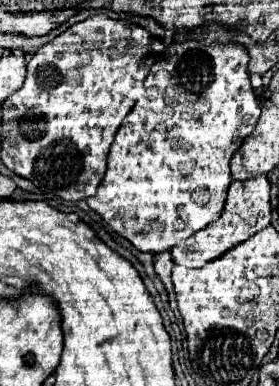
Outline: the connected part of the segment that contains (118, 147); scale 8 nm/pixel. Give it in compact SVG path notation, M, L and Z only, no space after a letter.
M196 38L172 42L154 62L144 82L144 96L124 118L110 146L104 180L98 192L86 200L114 232L130 240L140 252L156 254L168 250L220 216L232 182L230 158L260 118L258 98L250 86L248 62L248 50L242 44L212 42L204 46Z

